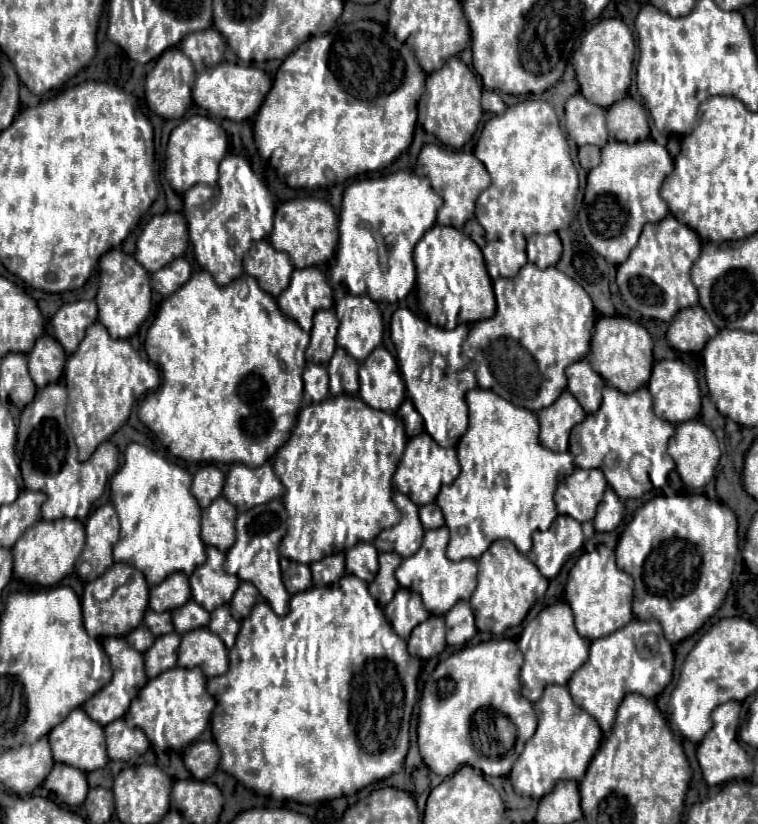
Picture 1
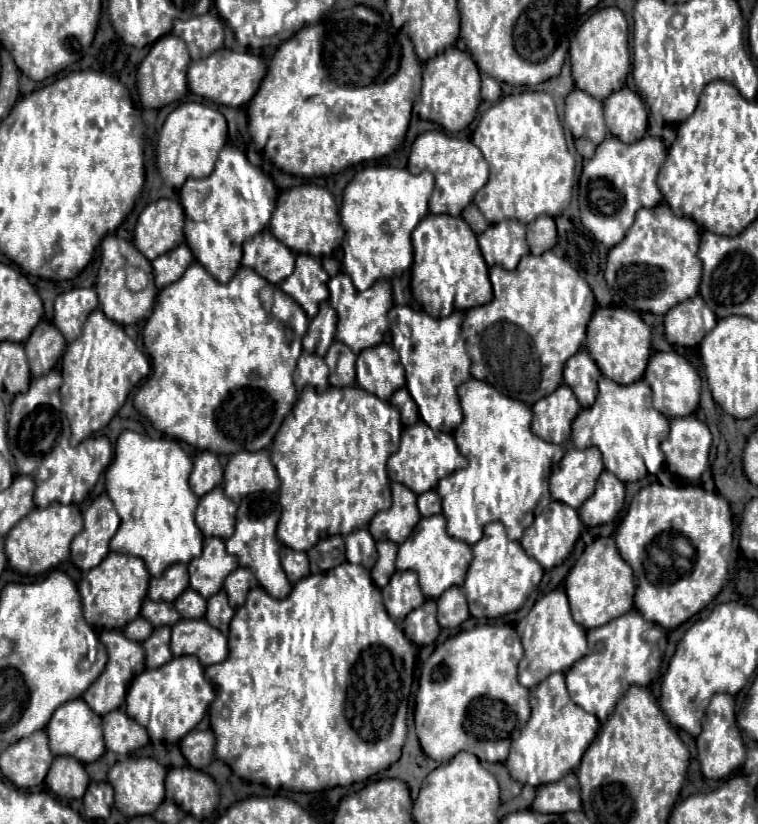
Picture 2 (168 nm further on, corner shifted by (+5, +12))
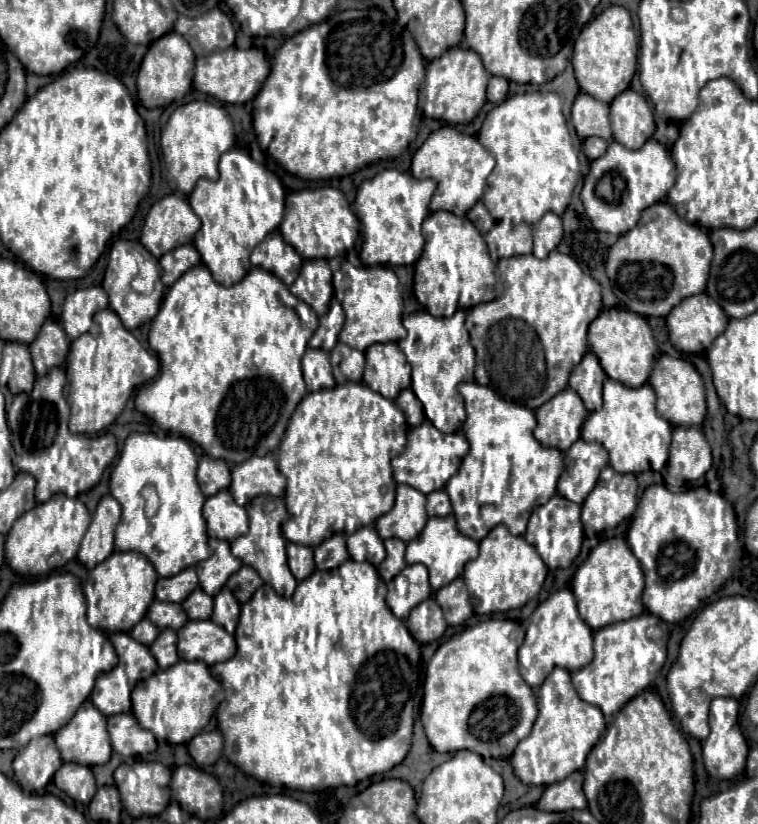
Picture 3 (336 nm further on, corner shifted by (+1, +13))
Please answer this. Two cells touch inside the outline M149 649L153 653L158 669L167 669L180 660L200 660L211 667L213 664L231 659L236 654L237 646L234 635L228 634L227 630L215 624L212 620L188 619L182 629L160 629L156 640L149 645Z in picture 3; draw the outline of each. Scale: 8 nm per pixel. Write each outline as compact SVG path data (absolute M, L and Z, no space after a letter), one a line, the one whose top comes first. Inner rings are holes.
M188 619L182 629L176 630L176 637L180 660L200 660L209 667L231 659L237 650L234 635L210 619Z
M160 629L156 640L149 645L149 649L157 662L158 669L167 669L180 661L176 641L176 630Z

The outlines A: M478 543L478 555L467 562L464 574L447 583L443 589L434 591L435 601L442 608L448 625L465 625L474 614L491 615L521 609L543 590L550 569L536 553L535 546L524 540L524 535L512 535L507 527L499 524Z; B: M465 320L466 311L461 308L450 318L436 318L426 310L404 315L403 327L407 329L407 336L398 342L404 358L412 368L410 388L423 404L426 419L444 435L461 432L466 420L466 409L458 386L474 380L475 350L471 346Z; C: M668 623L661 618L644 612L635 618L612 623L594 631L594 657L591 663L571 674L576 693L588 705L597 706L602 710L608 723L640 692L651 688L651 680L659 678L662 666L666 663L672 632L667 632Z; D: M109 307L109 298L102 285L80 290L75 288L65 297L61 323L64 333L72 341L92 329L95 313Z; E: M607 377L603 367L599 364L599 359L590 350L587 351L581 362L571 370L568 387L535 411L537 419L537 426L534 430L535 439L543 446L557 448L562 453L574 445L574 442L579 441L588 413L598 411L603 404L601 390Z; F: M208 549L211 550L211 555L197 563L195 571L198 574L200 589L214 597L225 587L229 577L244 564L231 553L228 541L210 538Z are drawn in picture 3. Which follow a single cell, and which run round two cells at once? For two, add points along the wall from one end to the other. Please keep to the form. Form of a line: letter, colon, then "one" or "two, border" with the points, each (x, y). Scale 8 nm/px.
A: two, border (462, 576), (463, 584), (475, 613)
B: one
C: one
D: one
E: two, border (567, 387), (570, 387), (578, 395), (588, 412)
F: one

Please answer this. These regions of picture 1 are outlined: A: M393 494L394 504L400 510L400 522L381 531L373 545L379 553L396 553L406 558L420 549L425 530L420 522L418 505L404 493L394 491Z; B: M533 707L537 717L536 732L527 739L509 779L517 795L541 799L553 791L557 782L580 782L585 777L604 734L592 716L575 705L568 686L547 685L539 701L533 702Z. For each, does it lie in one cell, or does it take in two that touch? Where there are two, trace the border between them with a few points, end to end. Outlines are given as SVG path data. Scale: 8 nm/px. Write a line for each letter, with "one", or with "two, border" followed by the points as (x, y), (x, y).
A: one
B: one

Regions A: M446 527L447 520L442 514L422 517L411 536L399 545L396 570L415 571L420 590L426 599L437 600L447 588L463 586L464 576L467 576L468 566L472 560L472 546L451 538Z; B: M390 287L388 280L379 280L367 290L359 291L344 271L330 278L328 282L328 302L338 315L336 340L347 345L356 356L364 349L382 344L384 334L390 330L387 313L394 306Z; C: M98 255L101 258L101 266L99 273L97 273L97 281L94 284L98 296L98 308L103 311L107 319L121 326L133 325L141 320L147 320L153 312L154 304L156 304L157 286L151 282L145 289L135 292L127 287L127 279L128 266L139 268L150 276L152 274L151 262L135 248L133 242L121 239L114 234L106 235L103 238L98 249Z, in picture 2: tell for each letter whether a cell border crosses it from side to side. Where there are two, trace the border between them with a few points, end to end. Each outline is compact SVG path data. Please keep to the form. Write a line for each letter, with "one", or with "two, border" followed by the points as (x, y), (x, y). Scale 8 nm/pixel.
A: one
B: one
C: one

